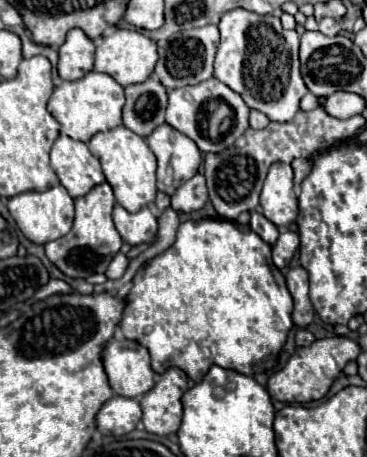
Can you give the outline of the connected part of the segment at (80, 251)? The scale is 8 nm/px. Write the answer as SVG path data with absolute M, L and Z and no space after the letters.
M107 182L95 186L89 194L81 196L75 200L75 222L69 234L55 242L45 244L45 254L47 258L65 274L71 278L89 278L91 274L99 272L103 274L111 262L111 258L119 252L121 248L121 236L117 234L113 220L111 220L111 210L115 204L113 190Z

